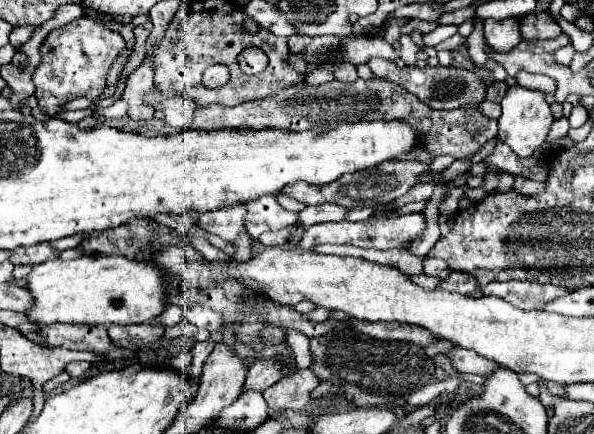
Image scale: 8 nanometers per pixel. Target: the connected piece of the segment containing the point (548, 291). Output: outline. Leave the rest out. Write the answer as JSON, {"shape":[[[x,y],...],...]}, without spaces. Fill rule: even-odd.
{"shape":[[[509,280],[509,282],[495,282],[487,284],[481,288],[485,296],[501,296],[513,306],[521,310],[539,310],[543,304],[549,300],[563,296],[565,292],[571,292],[563,286],[553,286],[553,284],[531,284],[531,282],[519,282],[519,280]]]}

